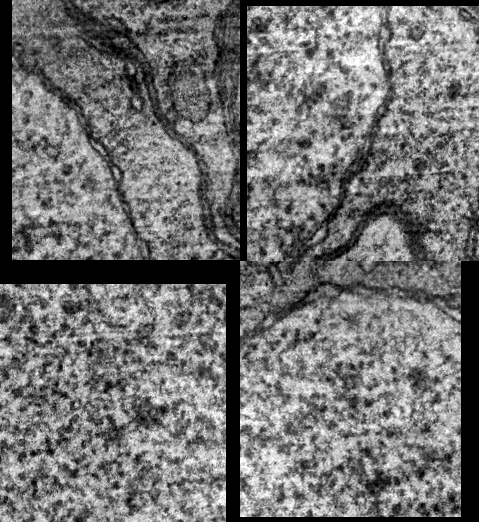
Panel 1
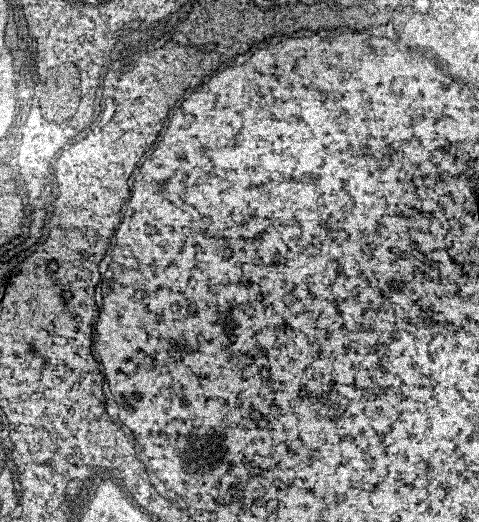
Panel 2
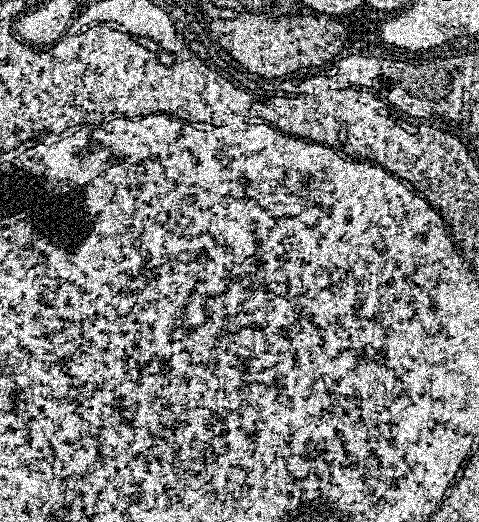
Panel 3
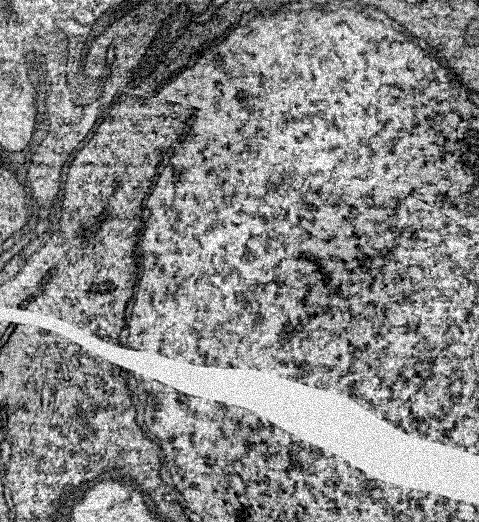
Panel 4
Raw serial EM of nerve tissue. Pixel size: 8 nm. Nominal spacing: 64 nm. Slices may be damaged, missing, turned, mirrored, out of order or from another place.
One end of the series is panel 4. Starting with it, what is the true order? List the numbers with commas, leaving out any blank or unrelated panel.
4, 1, 2, 3

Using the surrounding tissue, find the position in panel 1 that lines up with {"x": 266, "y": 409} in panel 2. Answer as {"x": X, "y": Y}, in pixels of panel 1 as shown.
{"x": 198, "y": 432}

